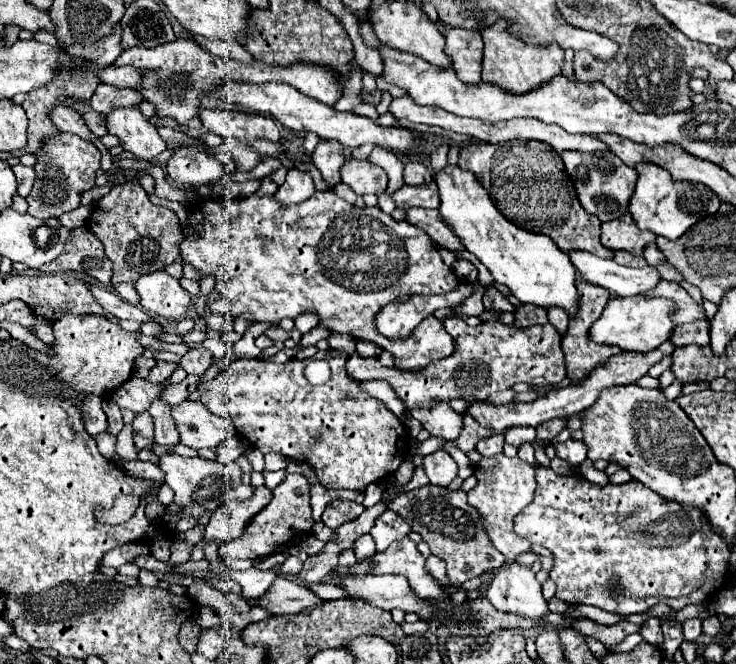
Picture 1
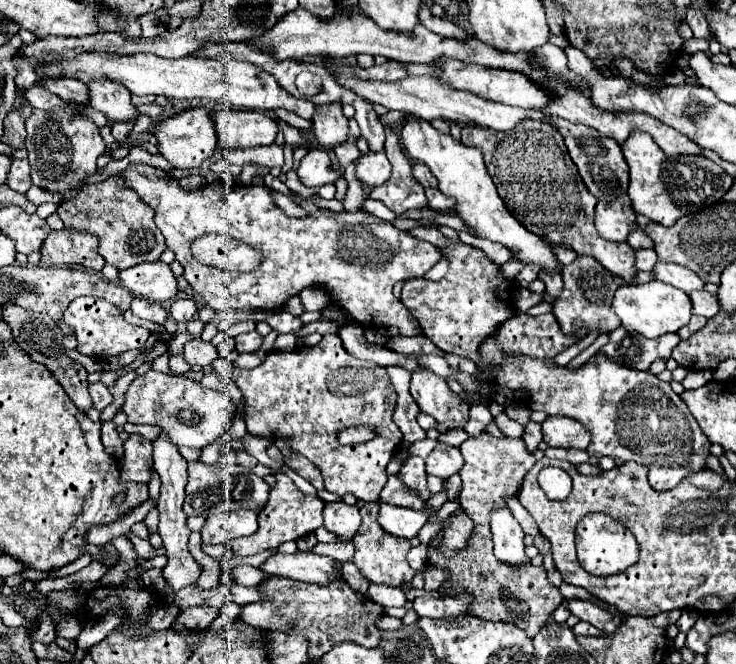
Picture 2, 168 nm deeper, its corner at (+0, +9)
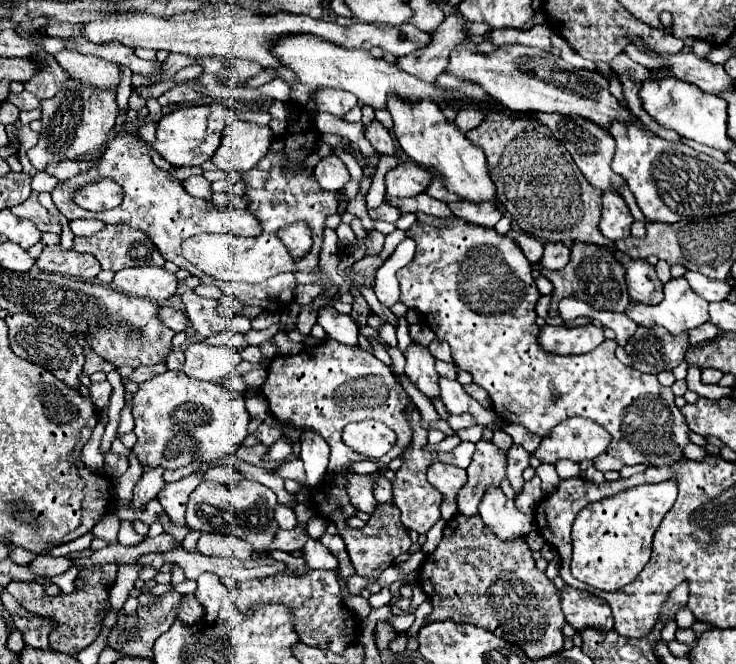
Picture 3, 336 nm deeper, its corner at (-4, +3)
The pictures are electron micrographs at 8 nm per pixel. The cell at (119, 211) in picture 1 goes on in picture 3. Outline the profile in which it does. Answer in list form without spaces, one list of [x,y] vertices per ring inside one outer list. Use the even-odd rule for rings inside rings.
[[[106,226],[102,232],[88,236],[88,238],[74,238],[74,250],[92,254],[102,270],[122,270],[130,266],[164,266],[164,258],[160,256],[158,248],[150,242],[150,238],[130,226]]]

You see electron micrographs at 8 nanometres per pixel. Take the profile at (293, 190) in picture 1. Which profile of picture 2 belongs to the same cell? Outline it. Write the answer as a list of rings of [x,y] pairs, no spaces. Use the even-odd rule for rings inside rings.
[[[310,150],[298,164],[296,174],[304,186],[324,186],[336,182],[340,172],[332,168],[332,158],[326,150]]]

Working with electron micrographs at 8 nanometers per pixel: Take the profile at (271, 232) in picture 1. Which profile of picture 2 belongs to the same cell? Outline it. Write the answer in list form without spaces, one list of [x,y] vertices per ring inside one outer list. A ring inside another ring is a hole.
[[[130,164],[124,170],[126,184],[156,212],[154,222],[166,238],[166,246],[184,266],[184,278],[204,302],[216,310],[274,310],[282,308],[292,296],[304,288],[322,286],[332,302],[348,312],[362,328],[396,326],[402,336],[416,334],[416,320],[408,314],[402,302],[396,302],[392,288],[396,282],[420,278],[440,262],[442,252],[414,238],[408,230],[400,230],[386,220],[380,220],[362,208],[356,212],[316,210],[304,218],[286,216],[274,204],[274,190],[268,186],[242,184],[206,184],[194,192],[186,192],[178,182],[160,168],[146,164]],[[204,234],[224,234],[238,242],[260,250],[262,262],[252,272],[226,272],[214,266],[202,266],[190,254],[190,240]]]

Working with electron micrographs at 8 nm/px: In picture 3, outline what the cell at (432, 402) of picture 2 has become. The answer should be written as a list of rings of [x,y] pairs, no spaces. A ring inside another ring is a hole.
[[[412,342],[406,348],[404,358],[406,358],[404,372],[418,386],[418,390],[424,392],[428,398],[440,396],[438,372],[434,370],[434,356],[430,354],[430,350]]]

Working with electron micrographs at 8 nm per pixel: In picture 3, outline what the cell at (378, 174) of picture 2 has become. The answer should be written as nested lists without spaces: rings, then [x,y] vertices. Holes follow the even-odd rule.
[[[402,162],[400,166],[396,166],[386,174],[386,194],[414,198],[426,192],[432,178],[434,176],[426,168],[414,162]]]

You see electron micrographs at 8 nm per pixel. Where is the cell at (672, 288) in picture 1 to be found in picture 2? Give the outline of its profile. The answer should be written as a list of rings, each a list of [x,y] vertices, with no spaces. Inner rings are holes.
[[[706,290],[700,292],[692,292],[688,294],[690,302],[692,302],[692,314],[700,314],[706,318],[712,318],[718,314],[718,302],[716,302],[716,294],[710,294]]]

